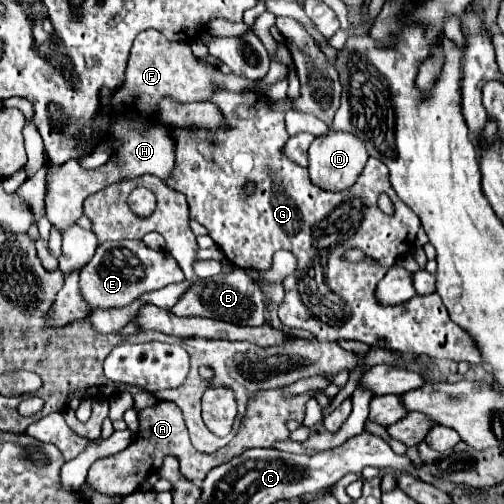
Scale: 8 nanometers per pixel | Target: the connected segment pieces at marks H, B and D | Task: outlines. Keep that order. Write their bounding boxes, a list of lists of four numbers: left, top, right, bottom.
[[46,113,174,232],[170,268,264,326],[308,132,368,192]]

